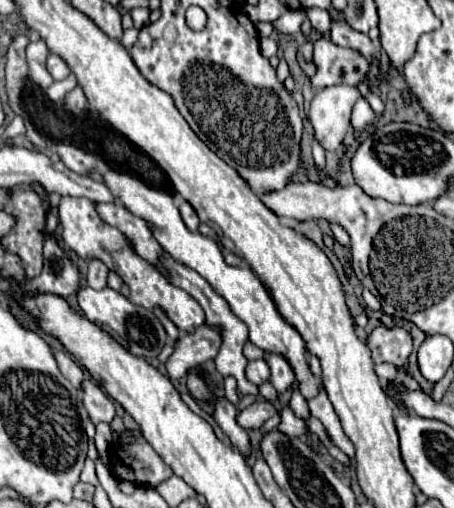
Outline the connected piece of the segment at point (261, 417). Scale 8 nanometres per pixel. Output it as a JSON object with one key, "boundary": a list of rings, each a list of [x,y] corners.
{"boundary":[[[259,399],[259,401],[251,403],[249,407],[245,407],[241,411],[239,417],[237,417],[237,421],[239,421],[241,427],[245,427],[245,429],[251,431],[251,429],[259,429],[275,413],[277,413],[277,409],[273,407],[273,403],[269,403],[265,399]]]}

